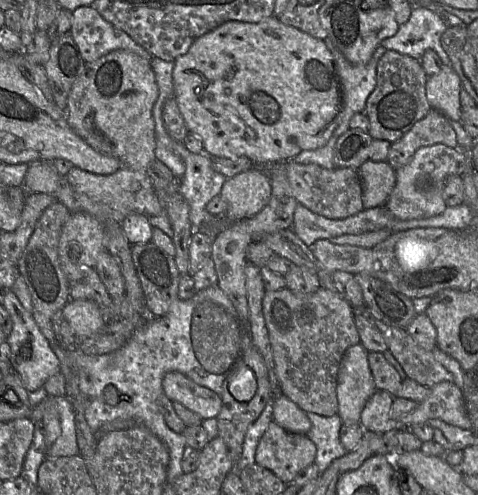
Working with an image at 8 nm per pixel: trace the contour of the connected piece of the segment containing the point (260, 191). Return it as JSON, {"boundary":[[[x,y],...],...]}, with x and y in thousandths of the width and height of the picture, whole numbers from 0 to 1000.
{"boundary":[[[546,341],[475,360],[458,392],[475,412],[469,440],[492,448],[536,434],[559,414],[567,390],[565,358]]]}

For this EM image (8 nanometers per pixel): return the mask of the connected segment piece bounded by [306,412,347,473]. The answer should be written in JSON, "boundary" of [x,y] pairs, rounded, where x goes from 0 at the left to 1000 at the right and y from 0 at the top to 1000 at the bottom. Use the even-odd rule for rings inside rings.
{"boundary":[[[642,832],[642,840],[651,851],[651,865],[640,879],[661,901],[659,935],[667,954],[676,956],[701,927],[726,915],[711,891],[715,851],[707,834],[674,840]]]}

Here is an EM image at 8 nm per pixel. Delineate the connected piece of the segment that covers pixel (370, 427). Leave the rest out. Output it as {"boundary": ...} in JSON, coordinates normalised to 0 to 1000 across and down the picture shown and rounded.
{"boundary":[[[789,786],[770,806],[753,844],[753,855],[766,871],[803,873],[820,859],[816,828],[822,802],[814,792]]]}

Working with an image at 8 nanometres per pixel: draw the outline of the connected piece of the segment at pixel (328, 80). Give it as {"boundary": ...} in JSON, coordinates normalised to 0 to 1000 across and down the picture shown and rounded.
{"boundary":[[[575,32],[546,44],[490,40],[471,44],[412,77],[395,101],[362,125],[364,194],[379,232],[393,267],[421,281],[427,297],[425,309],[441,317],[500,319],[513,315],[527,323],[531,331],[575,331],[586,325],[607,325],[634,305],[676,297],[711,248],[718,220],[718,178],[695,107],[684,97],[678,81],[659,77],[613,53],[598,51]]]}

